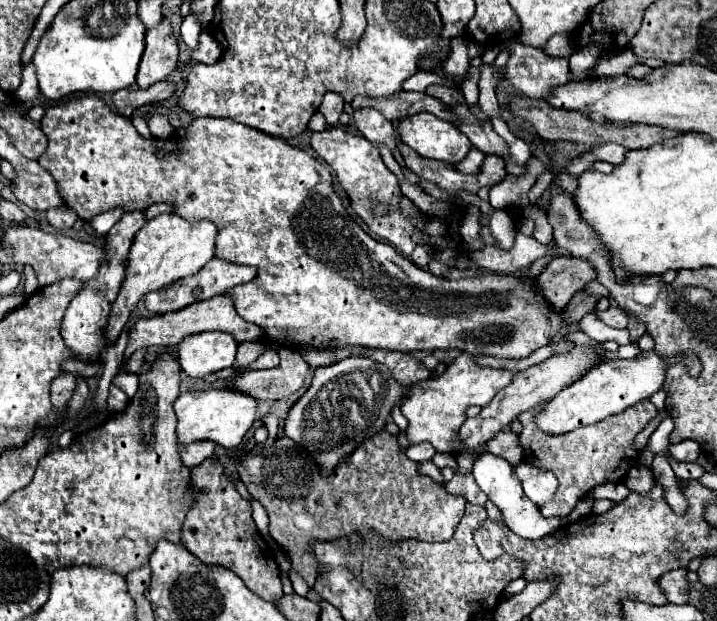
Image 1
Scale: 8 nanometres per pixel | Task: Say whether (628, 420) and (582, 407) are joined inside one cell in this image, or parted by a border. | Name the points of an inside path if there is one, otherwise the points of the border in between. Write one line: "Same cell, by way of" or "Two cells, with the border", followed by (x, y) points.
Two cells, with the border (554, 435), (566, 434), (566, 432), (571, 432), (584, 426), (597, 424), (610, 416), (624, 412), (624, 410), (636, 405), (638, 402), (650, 399)

